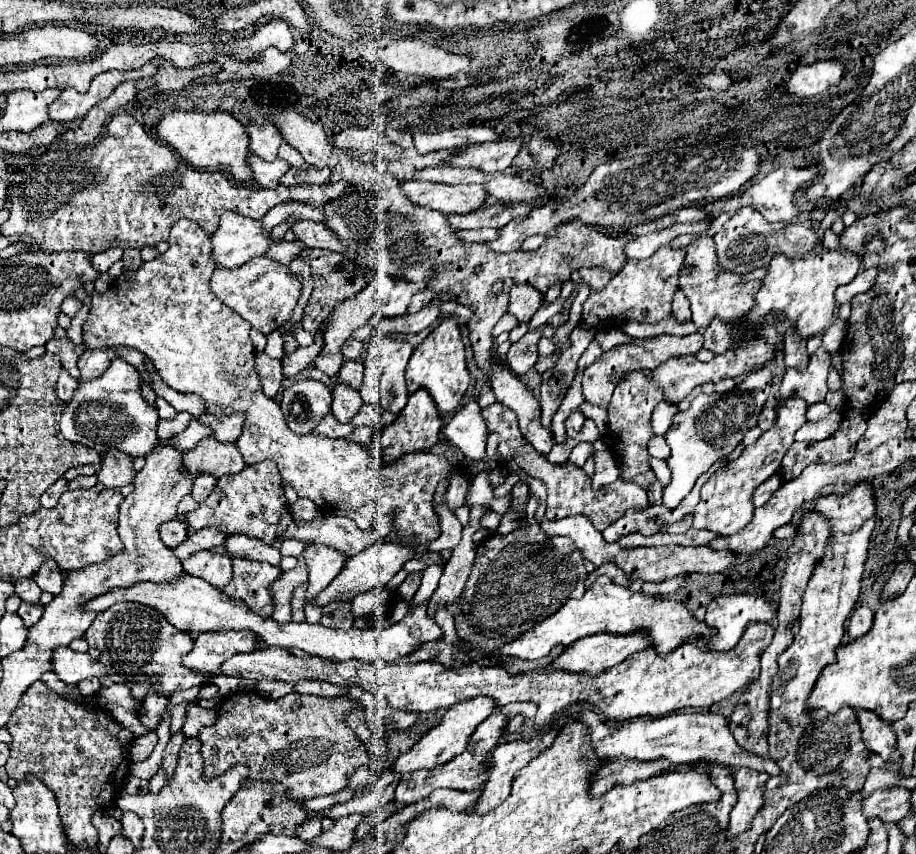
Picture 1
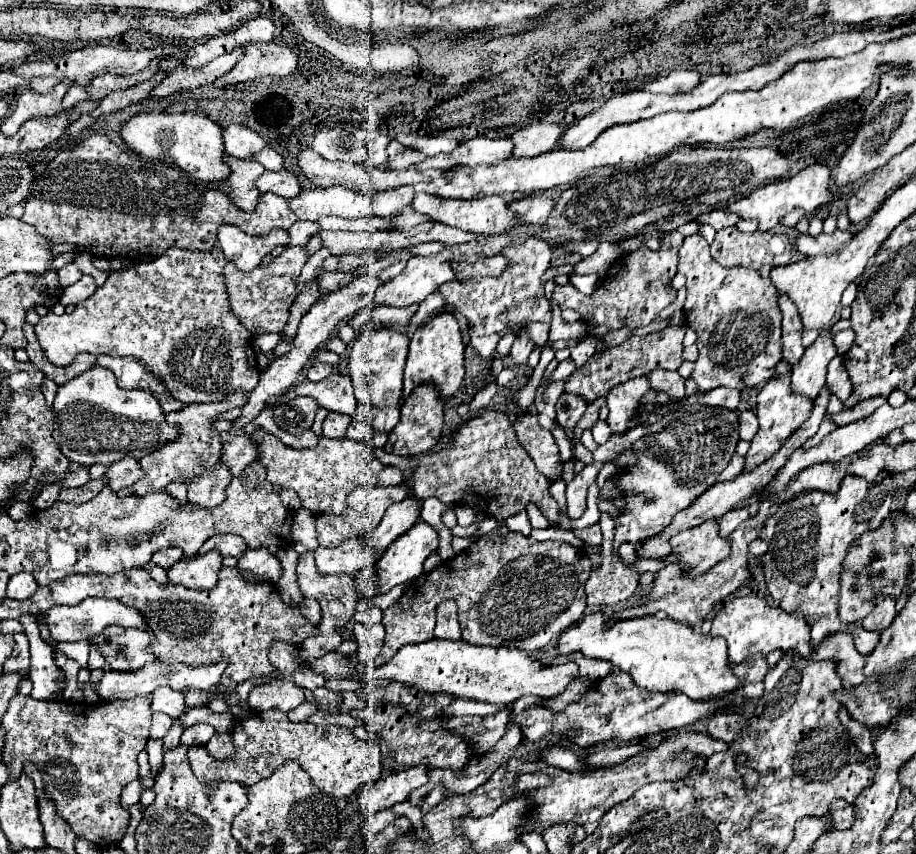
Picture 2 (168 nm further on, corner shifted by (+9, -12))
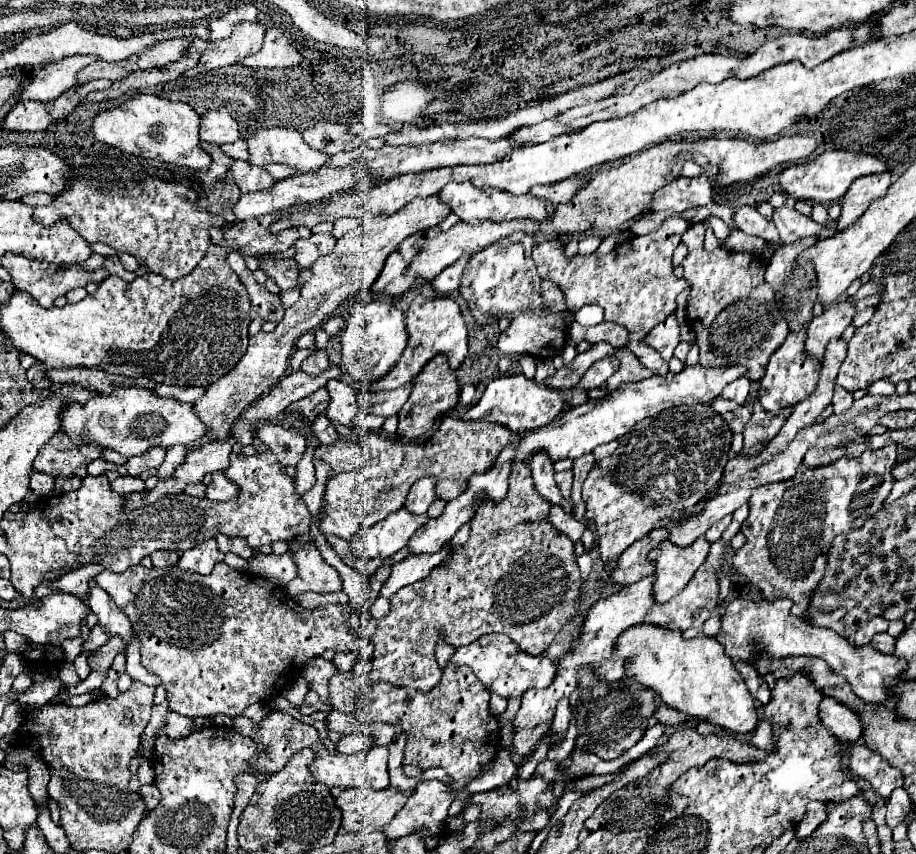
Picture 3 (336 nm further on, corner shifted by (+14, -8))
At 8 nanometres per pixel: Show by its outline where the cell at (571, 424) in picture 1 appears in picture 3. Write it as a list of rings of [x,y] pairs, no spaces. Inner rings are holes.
[[[617,358],[599,360],[599,362],[595,362],[595,364],[585,372],[585,376],[581,378],[581,382],[579,382],[577,386],[583,388],[585,392],[589,392],[589,390],[593,390],[593,388],[599,388],[617,368],[619,368],[619,360],[617,360]]]

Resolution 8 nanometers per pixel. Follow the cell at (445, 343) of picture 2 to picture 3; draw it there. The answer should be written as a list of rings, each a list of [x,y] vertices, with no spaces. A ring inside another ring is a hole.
[[[417,296],[411,308],[407,310],[407,332],[409,332],[409,344],[397,366],[377,382],[359,384],[361,390],[393,390],[403,384],[409,384],[423,370],[423,366],[439,352],[447,356],[451,370],[457,370],[467,356],[467,328],[461,318],[461,310],[455,304],[455,300],[447,296],[439,296],[439,298]]]

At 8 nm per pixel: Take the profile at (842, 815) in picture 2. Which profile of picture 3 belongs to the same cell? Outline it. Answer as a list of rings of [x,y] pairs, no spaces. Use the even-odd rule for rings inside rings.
[[[819,800],[809,802],[807,814],[797,826],[797,838],[809,836],[817,826],[821,826],[821,822],[825,822],[825,816],[827,816],[827,804],[825,802],[819,802]]]

